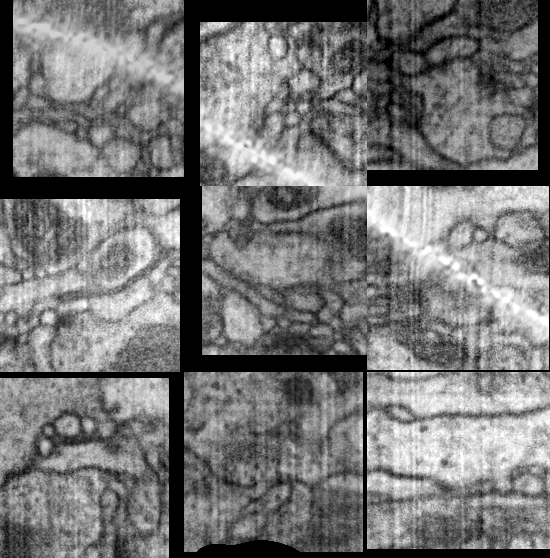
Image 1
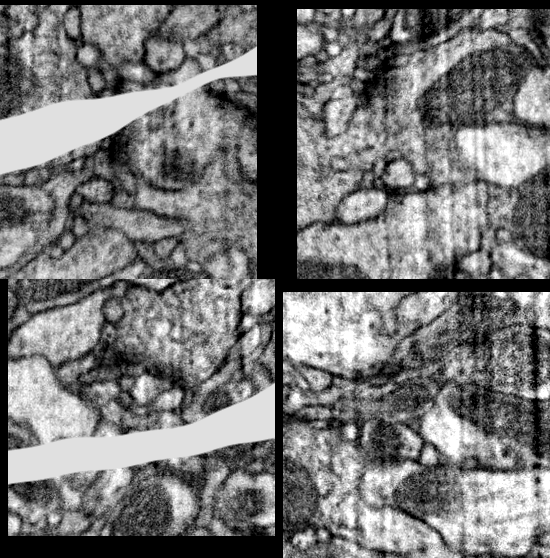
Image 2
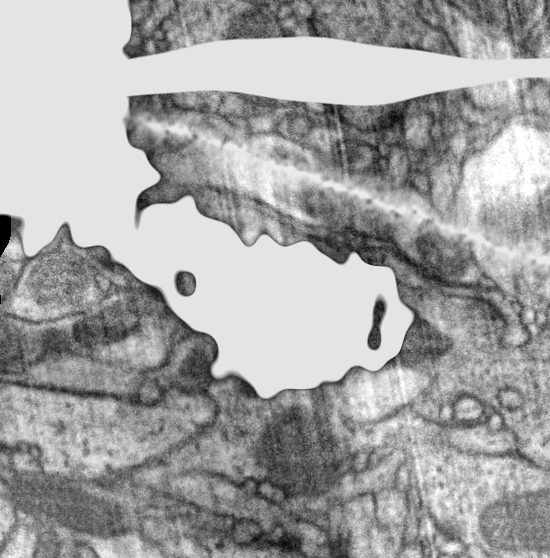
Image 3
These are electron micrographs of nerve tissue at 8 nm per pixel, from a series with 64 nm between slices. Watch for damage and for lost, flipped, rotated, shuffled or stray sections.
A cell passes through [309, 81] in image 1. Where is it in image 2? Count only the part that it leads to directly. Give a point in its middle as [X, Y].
[261, 296]

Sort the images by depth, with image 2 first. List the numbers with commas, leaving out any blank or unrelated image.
2, 3, 1

